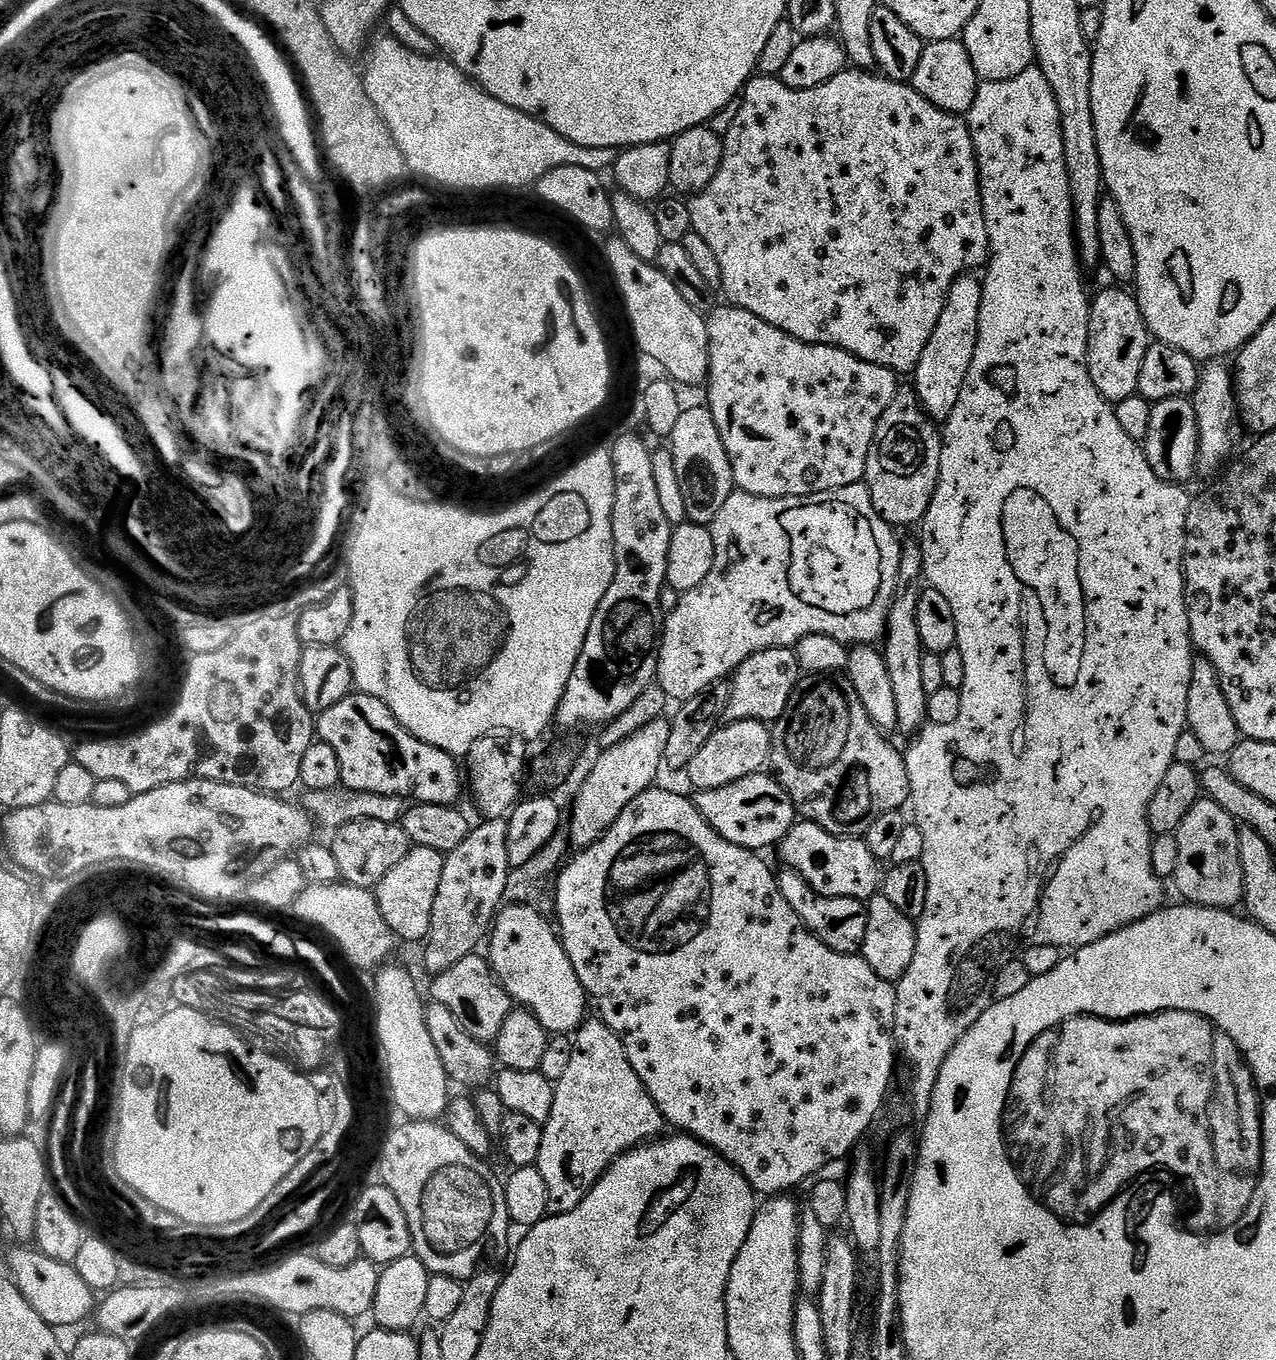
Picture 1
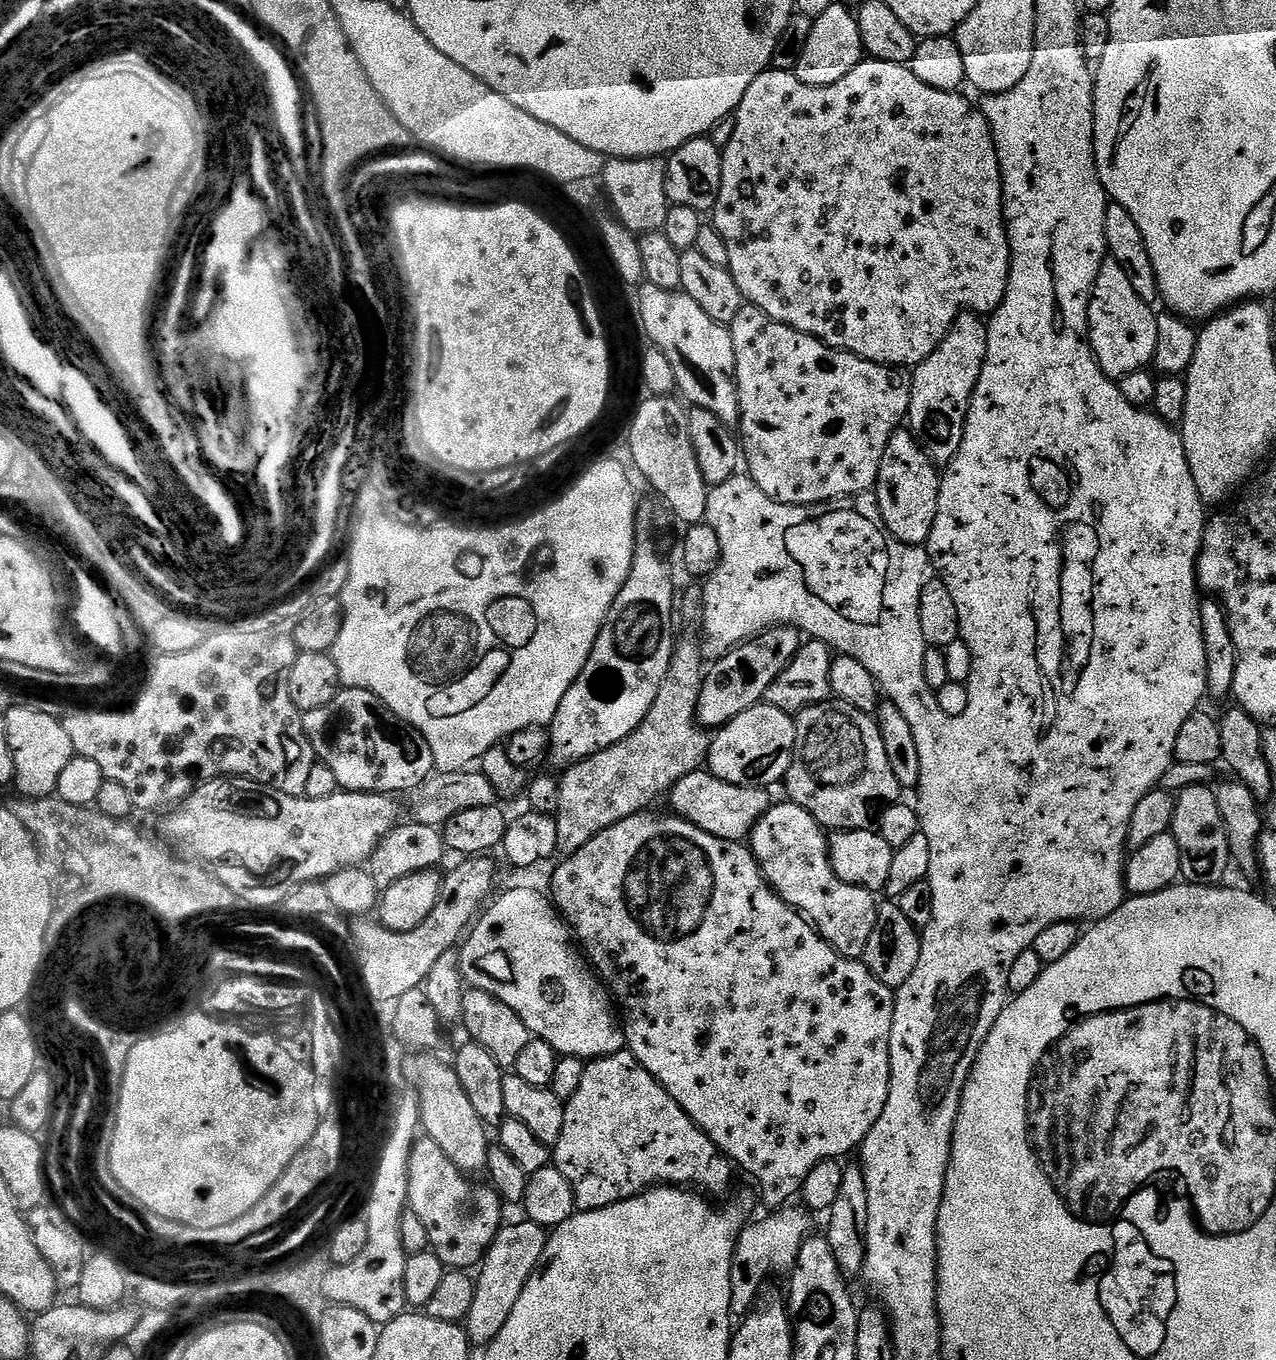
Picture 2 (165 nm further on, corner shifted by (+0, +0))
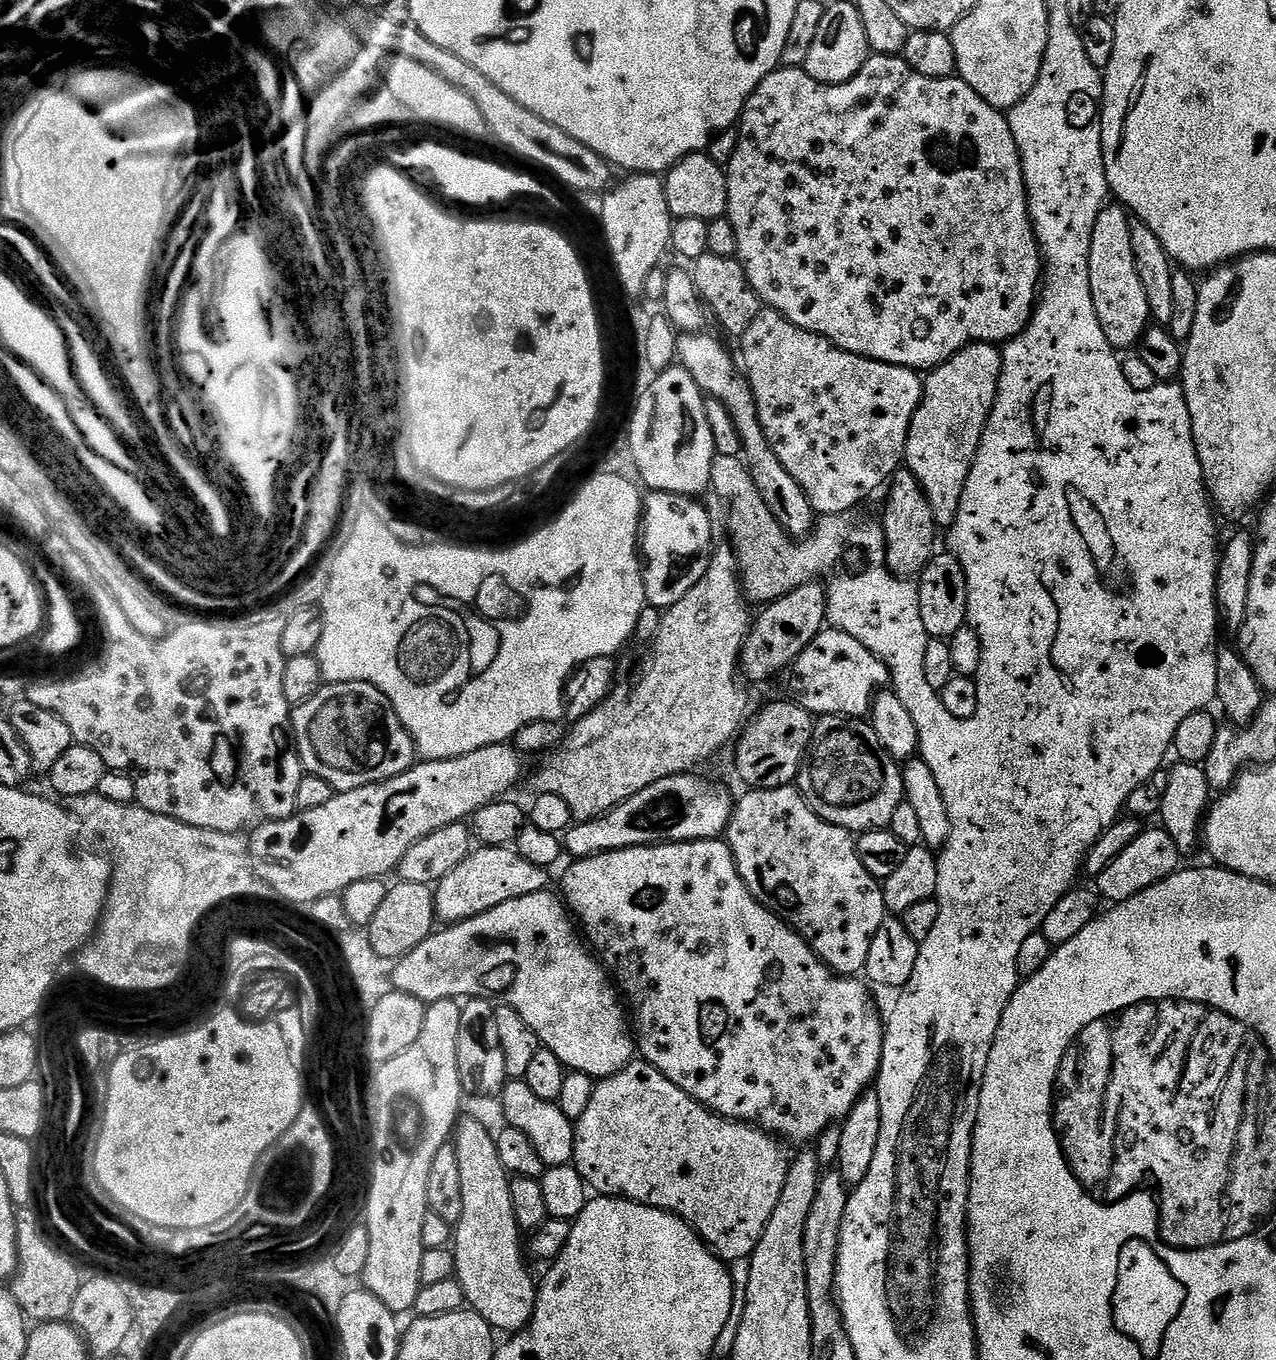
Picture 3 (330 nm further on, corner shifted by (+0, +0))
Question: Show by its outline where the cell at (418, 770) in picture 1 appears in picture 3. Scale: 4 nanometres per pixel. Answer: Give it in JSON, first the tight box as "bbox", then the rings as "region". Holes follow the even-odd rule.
{"bbox":[292,682,418,793],"region":[[[366,682],[325,683],[305,704],[295,705],[292,713],[292,734],[296,752],[304,763],[305,773],[330,782],[337,793],[381,784],[384,780],[407,772],[418,760],[416,744],[406,726],[402,726],[391,702],[376,687]]]}

